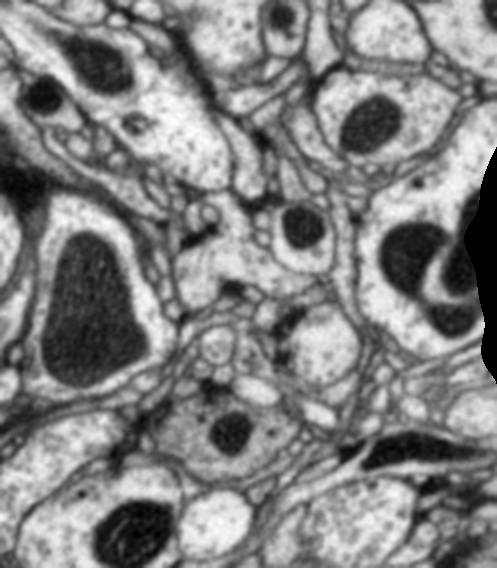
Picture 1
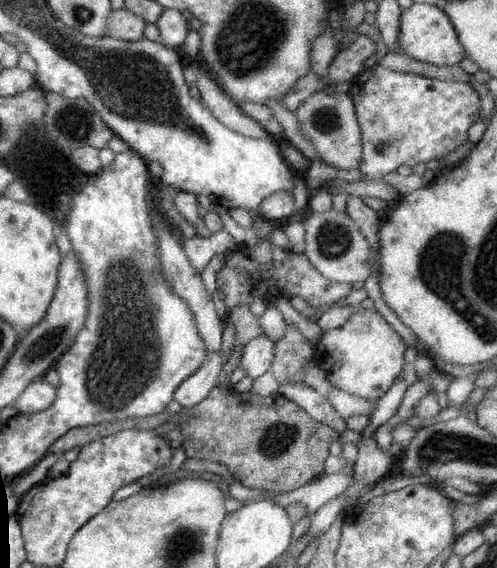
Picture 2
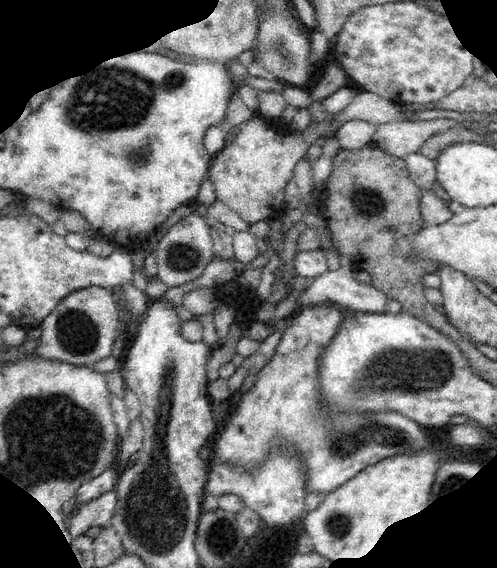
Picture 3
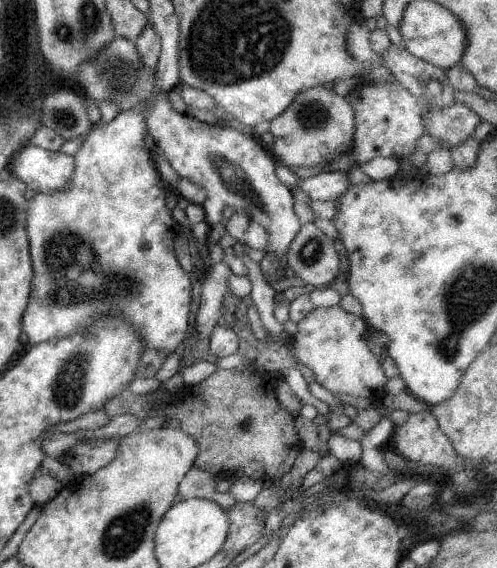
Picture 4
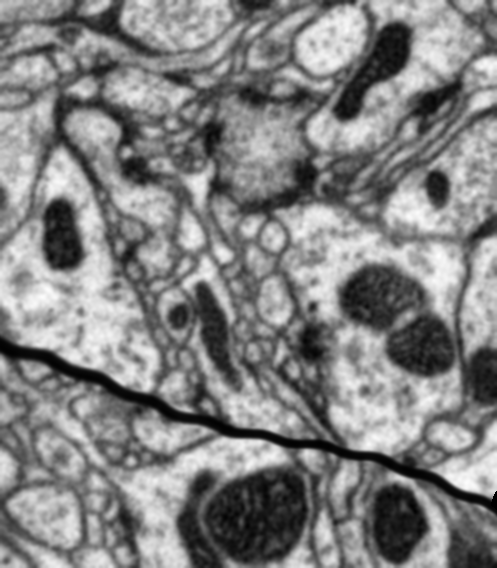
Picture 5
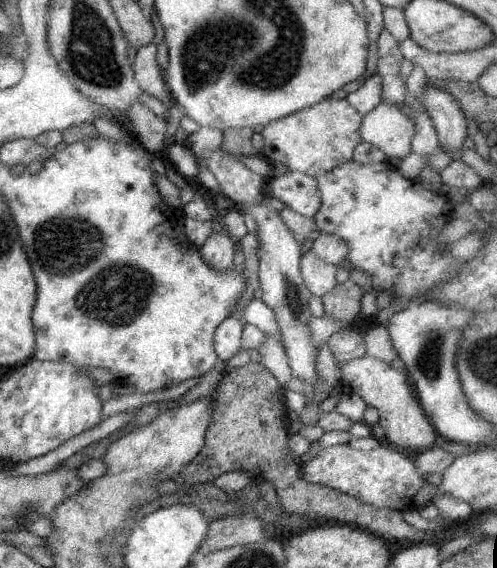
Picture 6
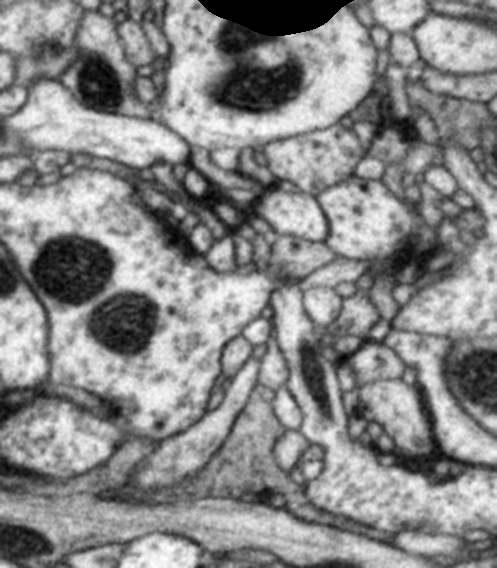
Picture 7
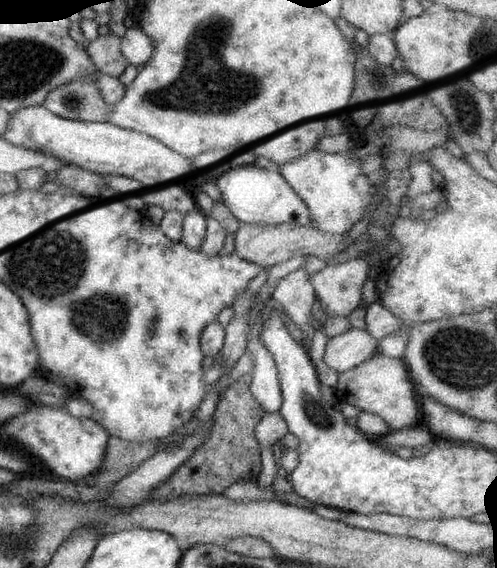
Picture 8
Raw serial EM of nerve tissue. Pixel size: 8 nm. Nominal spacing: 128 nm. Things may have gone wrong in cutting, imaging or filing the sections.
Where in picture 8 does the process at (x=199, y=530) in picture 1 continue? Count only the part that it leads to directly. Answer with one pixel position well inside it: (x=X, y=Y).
(x=128, y=567)

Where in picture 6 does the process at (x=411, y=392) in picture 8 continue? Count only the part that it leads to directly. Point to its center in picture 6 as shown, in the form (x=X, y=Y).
(x=380, y=386)

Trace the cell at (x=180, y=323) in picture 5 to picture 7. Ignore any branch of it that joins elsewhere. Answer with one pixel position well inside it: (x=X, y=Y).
(x=324, y=304)

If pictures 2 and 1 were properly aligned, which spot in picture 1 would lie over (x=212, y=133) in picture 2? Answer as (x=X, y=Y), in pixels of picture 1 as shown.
(x=176, y=120)

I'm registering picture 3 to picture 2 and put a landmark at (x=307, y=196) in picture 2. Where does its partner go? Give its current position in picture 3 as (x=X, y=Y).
(x=151, y=305)

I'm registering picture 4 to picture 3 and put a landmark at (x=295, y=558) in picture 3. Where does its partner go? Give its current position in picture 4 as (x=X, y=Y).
(x=0, y=160)

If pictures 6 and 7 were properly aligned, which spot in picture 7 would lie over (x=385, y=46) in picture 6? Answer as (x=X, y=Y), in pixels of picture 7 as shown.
(x=390, y=69)

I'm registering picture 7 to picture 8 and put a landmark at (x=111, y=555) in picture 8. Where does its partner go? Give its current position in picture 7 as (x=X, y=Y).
(x=123, y=557)

